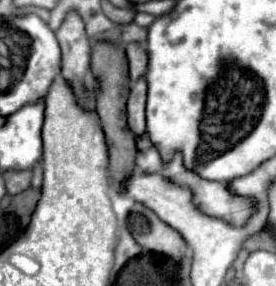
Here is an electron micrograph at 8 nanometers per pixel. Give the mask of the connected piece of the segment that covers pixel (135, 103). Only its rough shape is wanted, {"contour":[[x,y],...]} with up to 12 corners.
{"contour":[[141,77],[127,101],[127,123],[135,139],[145,133],[147,83]]}

